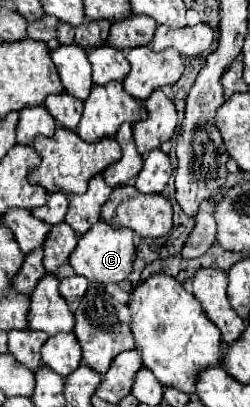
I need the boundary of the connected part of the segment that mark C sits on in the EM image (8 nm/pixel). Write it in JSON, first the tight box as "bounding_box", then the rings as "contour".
{"bounding_box":[70,220,136,286],"contour":[[[100,220],[100,224],[94,224],[86,236],[80,236],[78,248],[70,254],[70,266],[74,268],[74,274],[88,278],[88,282],[96,286],[106,284],[120,284],[128,278],[132,272],[132,264],[136,260],[136,244],[134,244],[134,232],[128,228],[110,228],[106,222]]]}

